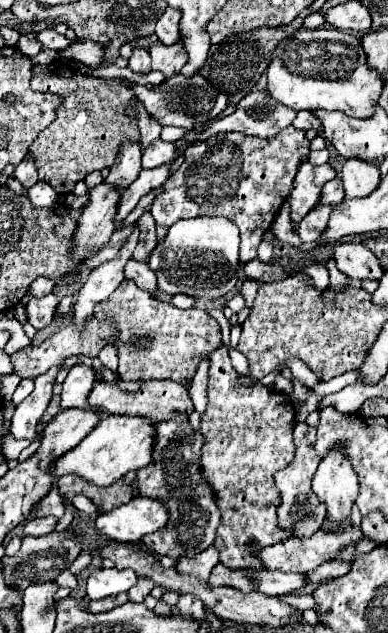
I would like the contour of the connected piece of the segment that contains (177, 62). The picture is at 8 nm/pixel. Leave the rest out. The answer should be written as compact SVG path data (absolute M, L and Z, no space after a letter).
M155 41L149 53L153 59L153 71L161 71L165 77L179 73L187 63L187 51L181 41L177 41L175 45L163 45L161 41Z

